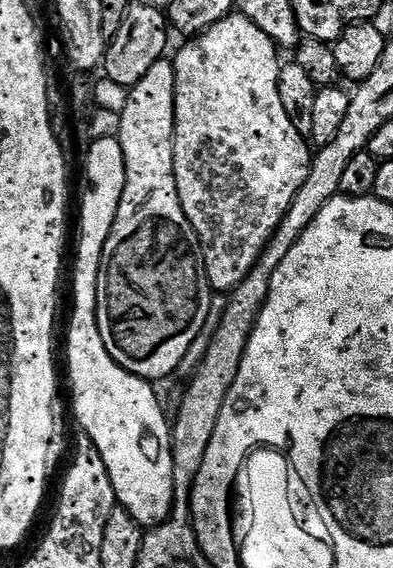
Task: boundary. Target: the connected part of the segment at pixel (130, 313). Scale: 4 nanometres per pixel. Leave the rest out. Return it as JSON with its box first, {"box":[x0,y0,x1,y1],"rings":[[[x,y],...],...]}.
{"box":[96,60,212,384],"rings":[[[163,60],[152,64],[148,72],[134,86],[129,87],[130,95],[128,104],[124,104],[124,112],[117,119],[118,131],[116,137],[122,145],[124,152],[124,164],[126,165],[126,183],[124,192],[120,196],[120,208],[116,208],[116,220],[112,224],[112,232],[104,244],[104,252],[100,260],[100,272],[96,284],[96,304],[98,305],[98,327],[100,328],[100,340],[104,340],[104,348],[108,348],[108,356],[120,364],[128,372],[132,372],[137,378],[143,378],[145,382],[158,384],[161,378],[166,378],[186,357],[194,346],[194,341],[202,334],[206,321],[210,318],[210,297],[212,291],[208,272],[202,255],[202,245],[192,228],[188,224],[188,216],[184,216],[184,208],[180,204],[180,196],[176,188],[176,176],[174,175],[174,97],[176,96],[176,72],[173,61]]]}

